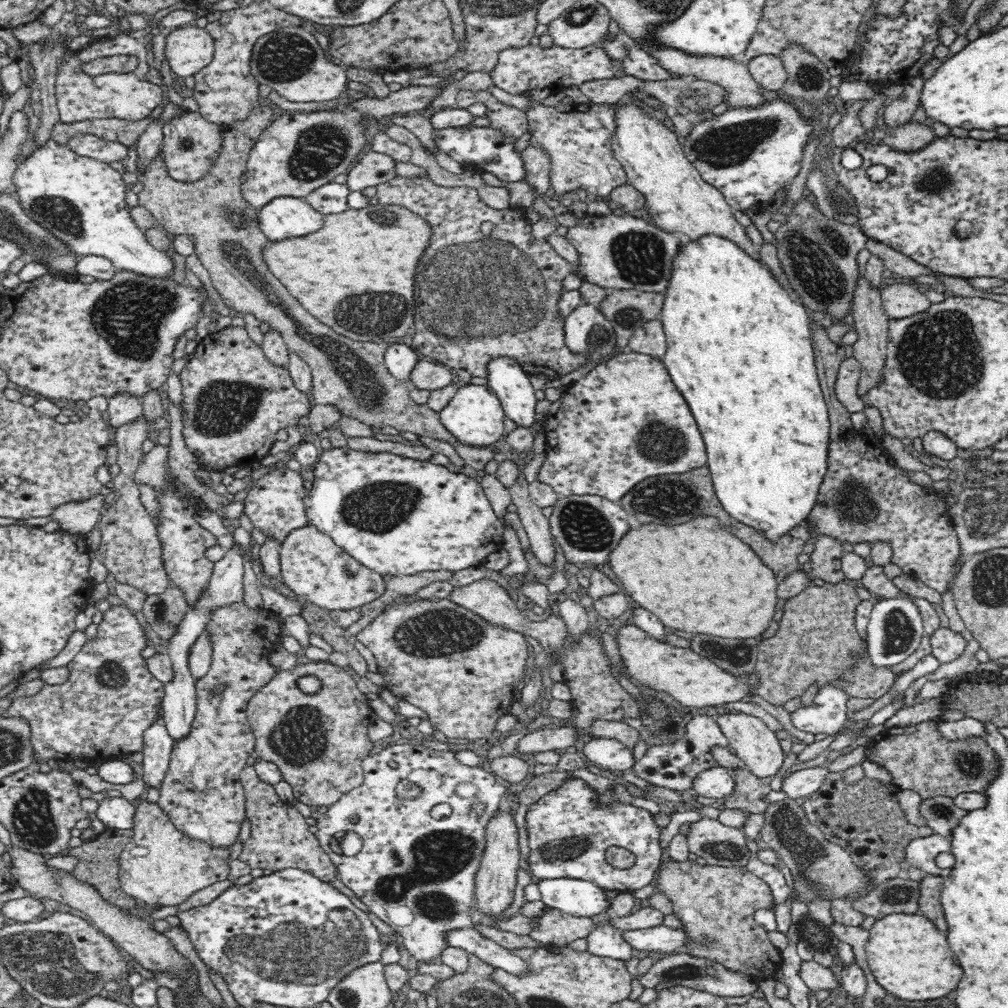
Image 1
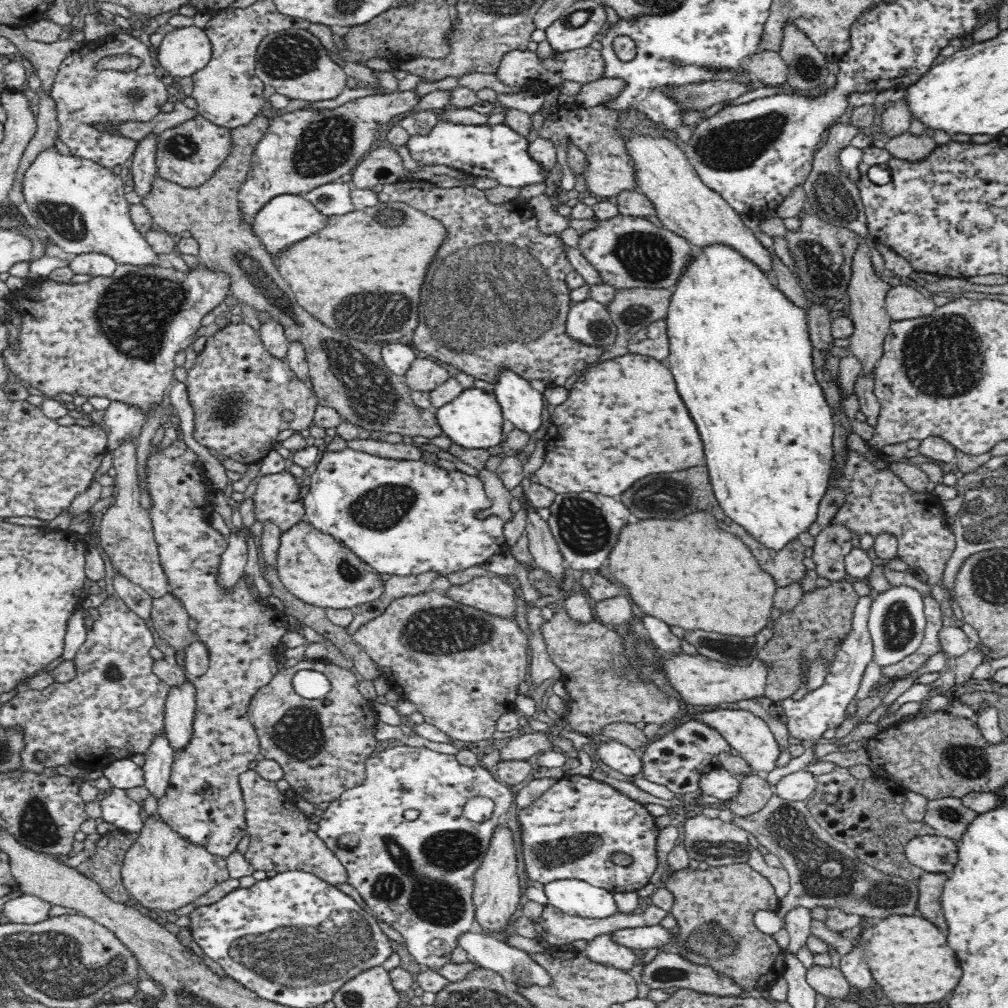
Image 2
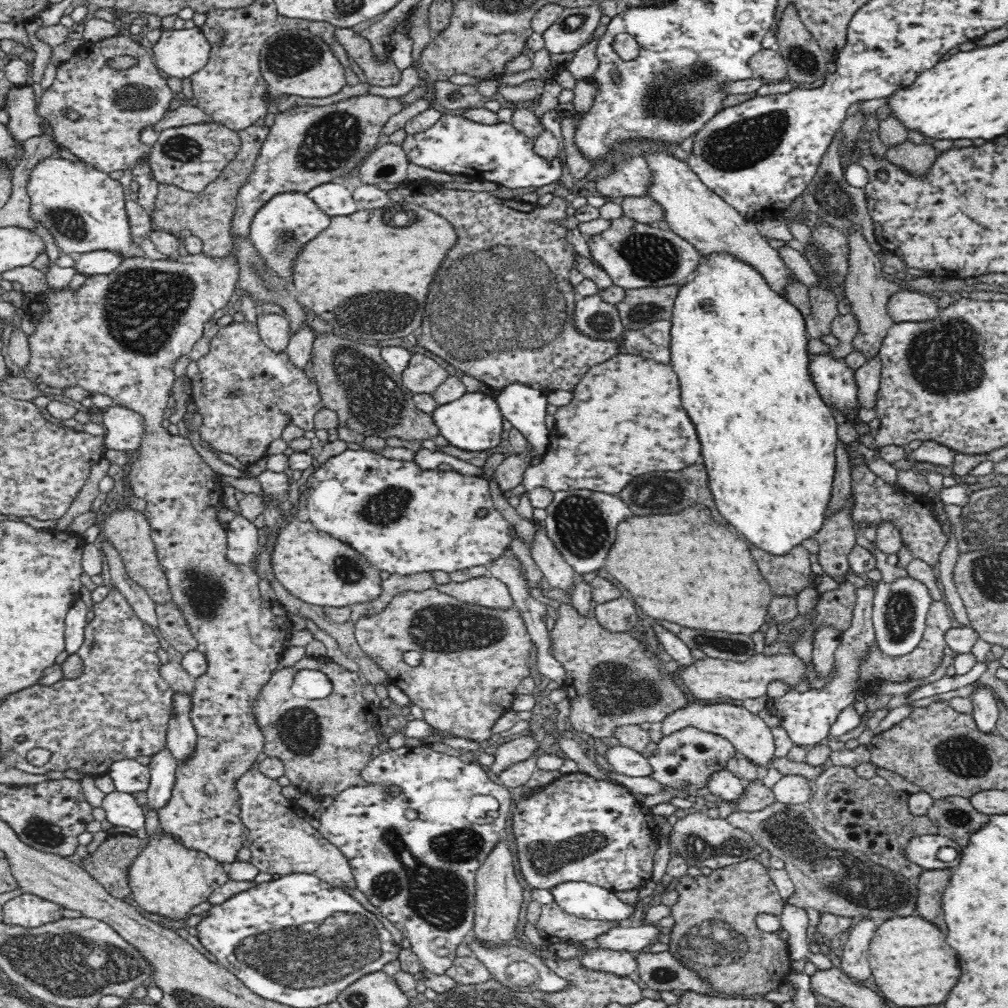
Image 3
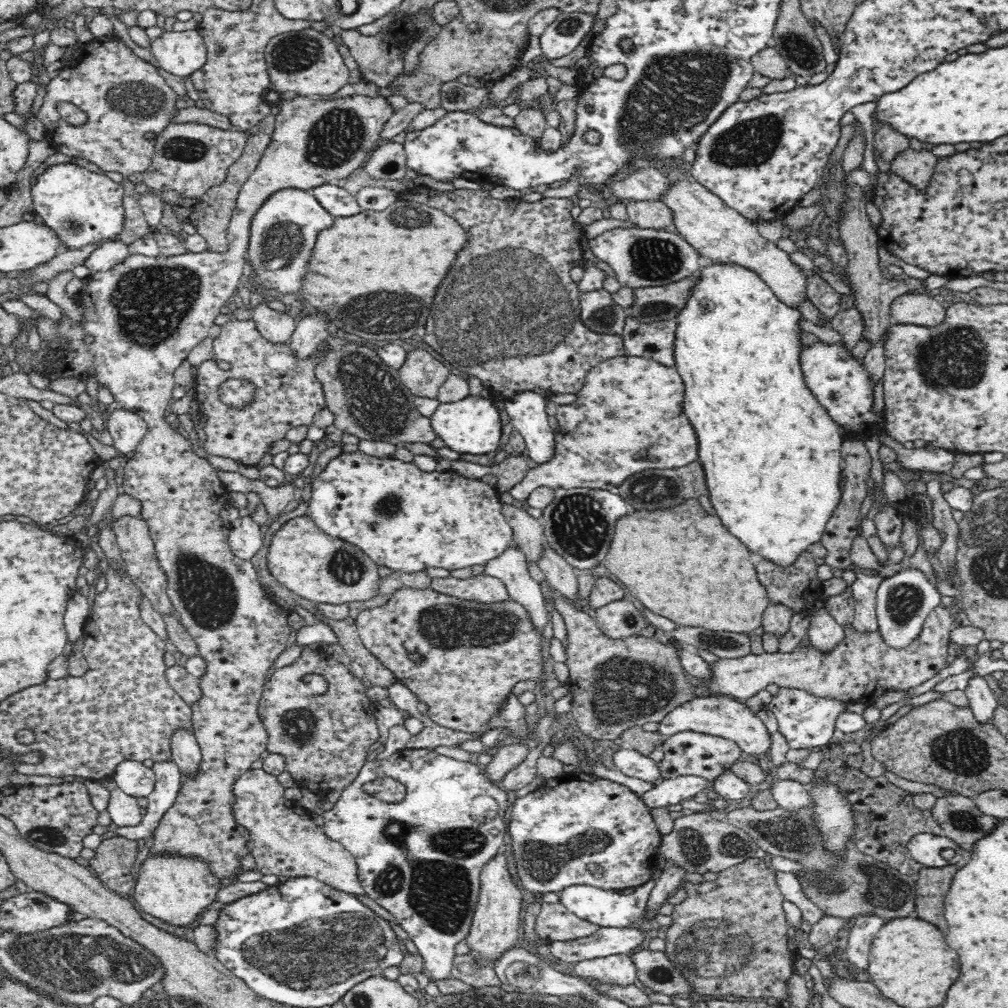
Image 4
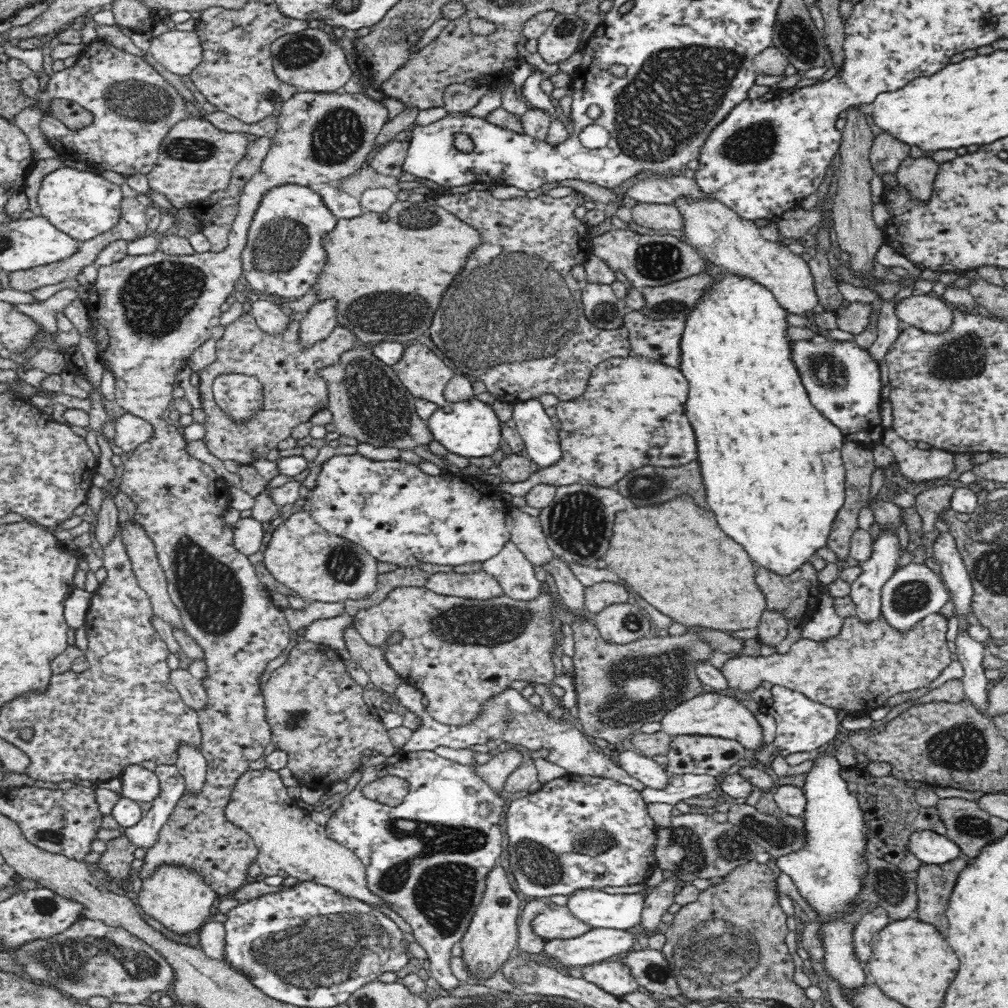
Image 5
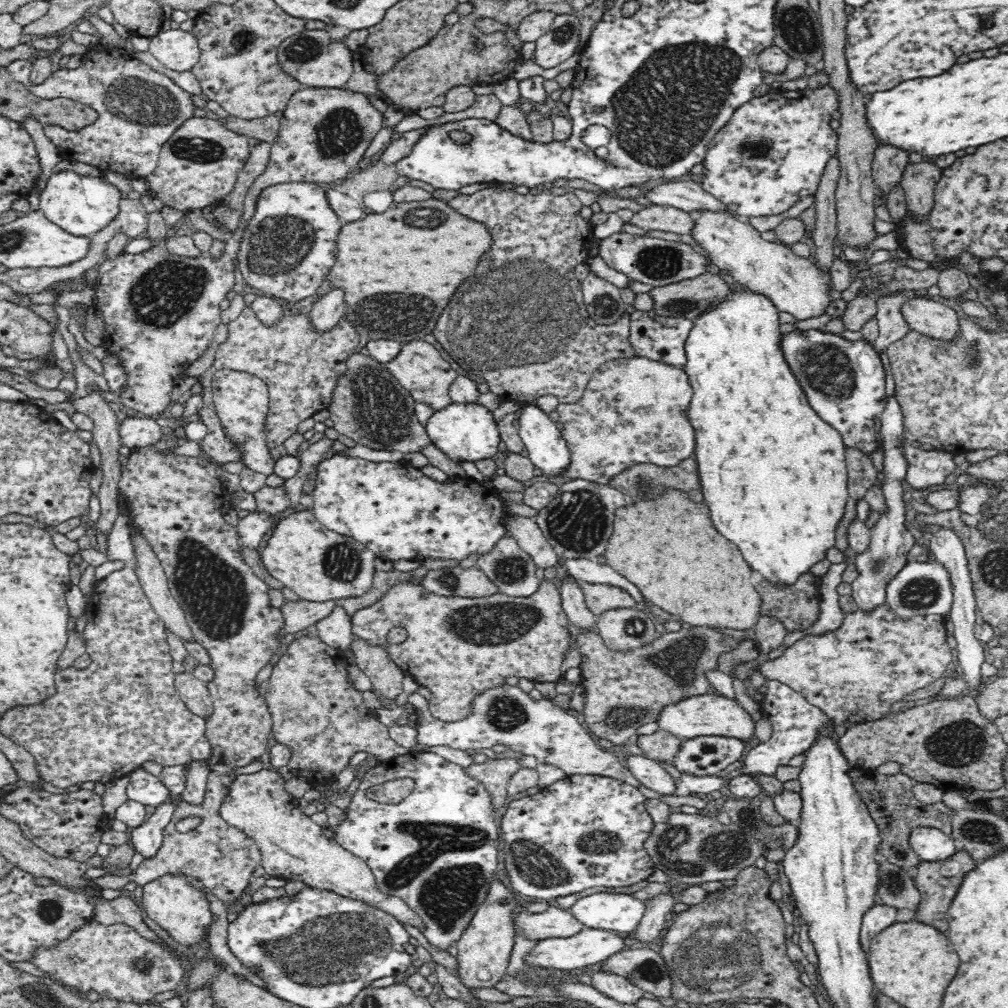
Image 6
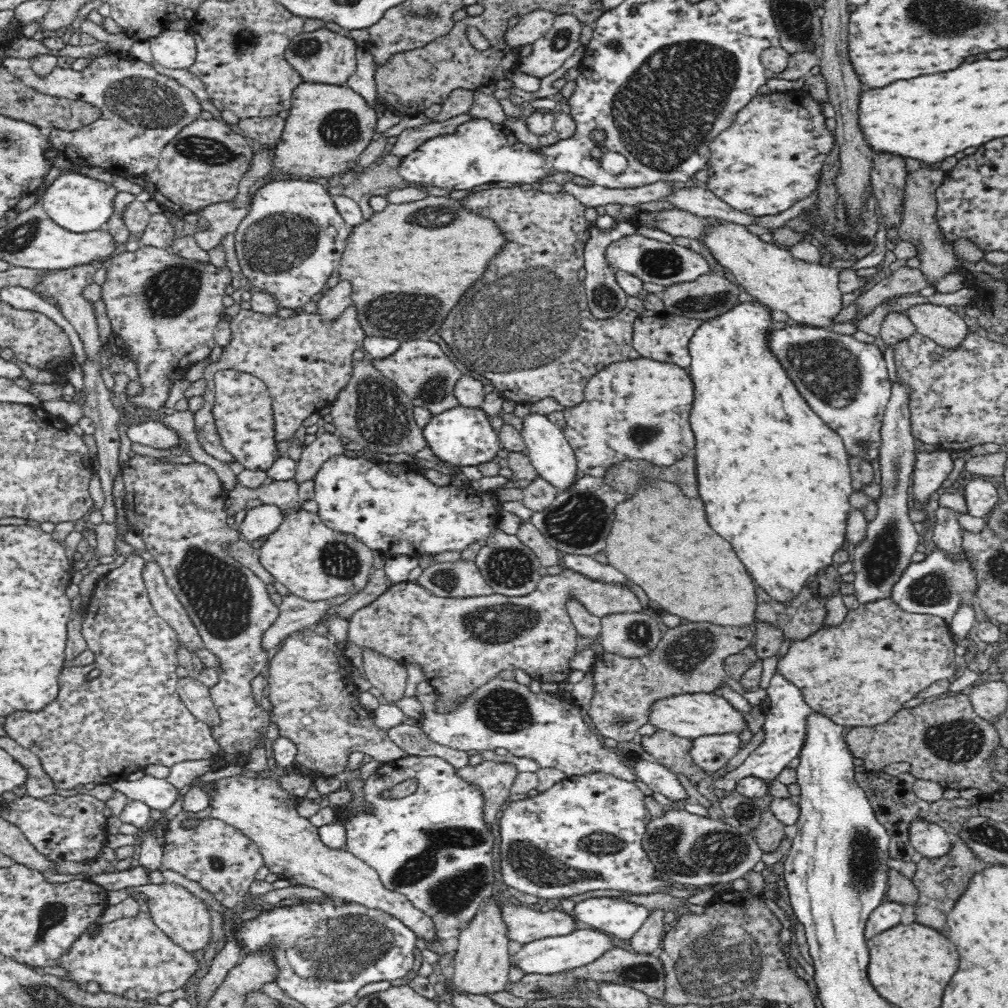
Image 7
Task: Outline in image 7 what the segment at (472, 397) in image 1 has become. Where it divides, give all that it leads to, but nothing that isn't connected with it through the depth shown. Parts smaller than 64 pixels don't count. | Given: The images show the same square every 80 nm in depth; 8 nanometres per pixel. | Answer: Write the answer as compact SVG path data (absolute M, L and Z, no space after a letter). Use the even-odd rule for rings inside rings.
M456 406L441 414L434 415L424 426L423 435L434 454L456 466L477 466L490 462L499 451L499 434L491 425L490 416L481 408Z

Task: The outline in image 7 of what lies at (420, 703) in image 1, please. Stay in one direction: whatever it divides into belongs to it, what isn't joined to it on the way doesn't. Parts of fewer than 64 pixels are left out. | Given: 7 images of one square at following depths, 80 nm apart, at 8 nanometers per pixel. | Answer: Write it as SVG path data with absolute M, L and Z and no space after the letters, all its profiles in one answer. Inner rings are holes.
M562 568L558 575L541 577L534 592L517 597L498 593L470 598L439 597L417 582L394 583L374 602L351 615L348 636L349 641L359 647L381 652L402 665L420 665L424 671L424 680L433 687L436 695L434 711L451 713L474 689L498 677L503 670L523 670L532 679L540 682L558 683L566 680L571 671L568 660L576 654L576 640L579 635L565 606L568 596L575 596L576 600L597 617L620 612L644 612L630 588L590 580L572 569Z

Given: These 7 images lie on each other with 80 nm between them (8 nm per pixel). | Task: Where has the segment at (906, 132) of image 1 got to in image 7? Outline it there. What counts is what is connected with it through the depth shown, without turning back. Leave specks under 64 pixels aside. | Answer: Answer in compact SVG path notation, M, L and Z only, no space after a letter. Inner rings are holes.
M922 164L915 171L907 171L904 198L903 198L903 216L900 220L900 226L896 227L897 236L902 241L911 242L917 248L917 255L921 260L919 270L928 277L928 281L935 284L946 274L958 270L959 260L954 254L950 243L944 241L941 228L936 223L936 189L942 184L945 172L941 169Z

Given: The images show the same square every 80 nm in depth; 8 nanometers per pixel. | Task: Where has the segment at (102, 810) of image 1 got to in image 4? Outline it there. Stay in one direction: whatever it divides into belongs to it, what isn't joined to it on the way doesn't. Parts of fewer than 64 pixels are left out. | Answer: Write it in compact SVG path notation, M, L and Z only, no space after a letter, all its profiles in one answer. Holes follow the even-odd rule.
M112 781L108 784L110 799L106 809L112 823L117 826L136 826L142 822L144 810L138 806L136 798L121 792Z

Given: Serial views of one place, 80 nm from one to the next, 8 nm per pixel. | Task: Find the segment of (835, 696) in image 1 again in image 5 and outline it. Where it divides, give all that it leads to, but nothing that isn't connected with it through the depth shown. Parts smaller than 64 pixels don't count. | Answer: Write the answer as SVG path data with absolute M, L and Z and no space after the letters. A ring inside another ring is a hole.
M882 531L873 543L872 557L859 562L862 573L850 584L856 618L862 623L880 619L880 592L882 586L895 573L896 560L900 557L900 542L896 533ZM773 685L771 693L772 697L764 702L762 710L766 714L774 716L777 729L773 743L765 750L754 752L753 758L758 762L772 763L775 752L771 752L769 748L782 751L782 756L796 752L814 753L816 749L824 746L836 736L839 722L838 710L834 710L834 707L810 700L805 694L797 690L790 690L785 686Z

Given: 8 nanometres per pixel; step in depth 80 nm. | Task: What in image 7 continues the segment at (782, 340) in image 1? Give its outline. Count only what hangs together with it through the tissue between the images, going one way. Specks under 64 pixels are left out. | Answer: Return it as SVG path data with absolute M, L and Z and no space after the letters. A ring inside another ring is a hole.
M746 301L739 302L737 306L715 318L701 321L689 341L691 362L687 370L694 385L694 400L689 420L695 434L694 457L696 474L698 474L698 488L700 488L700 496L706 504L706 514L708 514L710 526L734 546L734 550L740 556L740 560L744 562L746 570L756 578L756 582L768 592L768 595L780 602L790 602L790 598L794 598L802 590L806 580L816 575L820 568L832 564L834 552L848 547L845 540L846 522L848 512L852 509L850 495L853 490L852 475L850 475L850 465L848 465L849 454L843 438L812 411L812 408L806 403L806 399L789 377L785 367L770 351L770 336L772 336L770 326L773 322L771 312L772 310L759 301Z

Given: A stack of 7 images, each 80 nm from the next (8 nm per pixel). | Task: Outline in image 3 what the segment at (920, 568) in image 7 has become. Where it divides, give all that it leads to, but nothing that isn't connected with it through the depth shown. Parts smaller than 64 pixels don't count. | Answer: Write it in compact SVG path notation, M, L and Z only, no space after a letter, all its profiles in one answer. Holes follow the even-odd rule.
M898 578L895 582L888 583L882 580L875 585L875 595L872 608L872 627L878 649L886 657L896 658L912 652L925 631L928 608L932 598L928 588L914 578Z

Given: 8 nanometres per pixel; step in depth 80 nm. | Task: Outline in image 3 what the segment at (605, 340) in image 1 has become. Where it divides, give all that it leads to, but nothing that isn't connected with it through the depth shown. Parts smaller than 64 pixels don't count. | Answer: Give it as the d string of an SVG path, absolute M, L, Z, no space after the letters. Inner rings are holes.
M598 294L584 299L579 299L575 305L573 323L579 334L584 334L593 340L612 340L623 335L622 323L615 306L606 303Z

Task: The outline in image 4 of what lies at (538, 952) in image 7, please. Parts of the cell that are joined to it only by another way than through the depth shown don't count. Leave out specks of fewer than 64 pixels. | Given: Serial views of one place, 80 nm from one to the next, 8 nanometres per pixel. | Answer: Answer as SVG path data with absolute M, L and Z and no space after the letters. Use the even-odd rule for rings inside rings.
M600 927L596 934L573 941L548 942L548 950L561 964L571 966L588 958L631 954L646 942L648 930L631 927Z

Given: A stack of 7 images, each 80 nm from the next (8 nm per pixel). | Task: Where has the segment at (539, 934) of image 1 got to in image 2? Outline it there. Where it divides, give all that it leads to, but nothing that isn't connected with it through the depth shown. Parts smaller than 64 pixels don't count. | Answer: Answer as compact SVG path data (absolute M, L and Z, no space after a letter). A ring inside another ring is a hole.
M650 903L646 906L644 912L640 912L638 914L616 913L612 914L612 916L598 919L575 917L570 914L563 913L562 909L546 905L543 909L542 915L534 920L534 925L541 936L550 938L556 946L566 948L569 947L570 943L574 942L574 940L589 941L596 938L596 936L600 936L600 934L615 933L620 929L660 925L660 921L663 918L666 918L666 915L667 914L664 910Z

